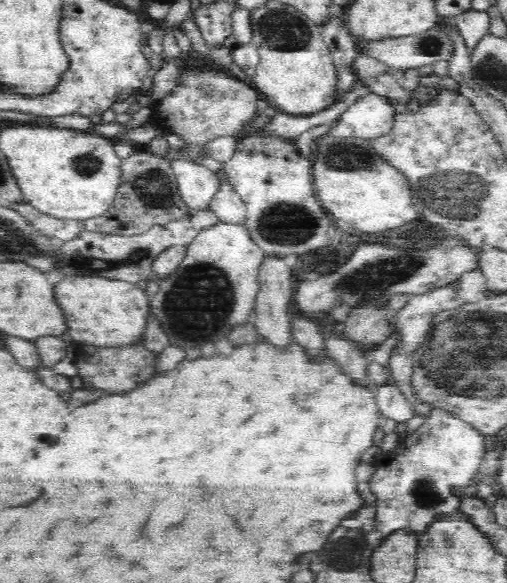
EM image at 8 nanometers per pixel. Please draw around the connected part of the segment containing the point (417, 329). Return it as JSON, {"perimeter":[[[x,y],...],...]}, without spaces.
{"perimeter":[[[457,281],[431,289],[427,293],[411,294],[407,305],[397,311],[390,321],[392,327],[399,332],[398,341],[403,342],[403,350],[411,354],[426,338],[431,321],[437,313],[457,309],[464,303],[458,293]]]}

